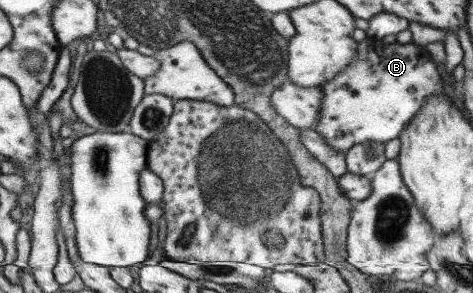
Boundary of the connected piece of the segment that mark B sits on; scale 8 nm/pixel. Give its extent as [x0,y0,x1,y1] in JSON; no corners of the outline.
[311,38,448,154]

